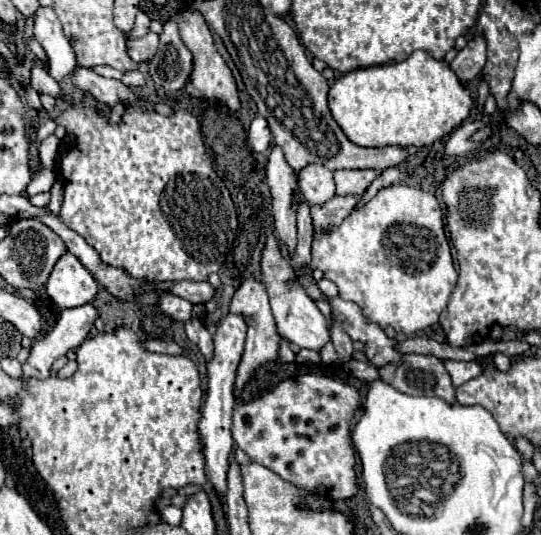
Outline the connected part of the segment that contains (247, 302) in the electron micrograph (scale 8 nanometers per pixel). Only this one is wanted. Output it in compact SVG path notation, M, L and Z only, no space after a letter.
M245 278L245 282L241 284L241 288L235 292L231 306L229 306L231 314L239 314L245 322L247 322L247 340L245 340L245 350L241 356L241 362L237 366L237 376L235 376L235 392L241 392L243 386L249 382L251 374L267 362L275 362L279 358L279 342L281 336L275 328L275 320L271 314L271 306L269 306L269 296L265 294L265 288L261 286L259 278Z

